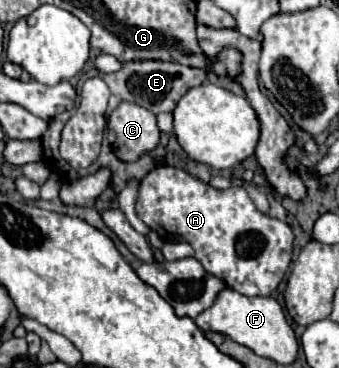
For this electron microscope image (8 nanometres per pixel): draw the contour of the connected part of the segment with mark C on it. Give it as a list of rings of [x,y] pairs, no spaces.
[[[121,102],[109,116],[107,138],[113,154],[123,162],[135,162],[141,154],[153,152],[159,146],[159,136],[155,114],[137,104]]]

